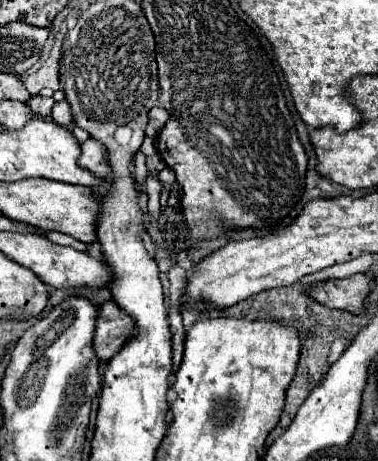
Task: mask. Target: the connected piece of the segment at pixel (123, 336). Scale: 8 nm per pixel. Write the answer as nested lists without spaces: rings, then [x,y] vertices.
[[[104,302],[98,312],[96,320],[96,334],[94,334],[94,352],[96,356],[106,362],[120,348],[134,336],[134,320],[126,316],[126,312],[116,302]]]

